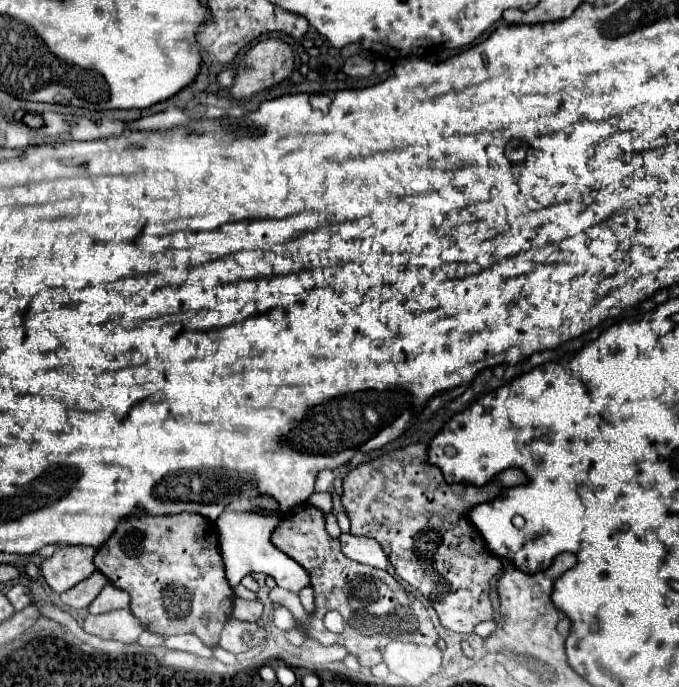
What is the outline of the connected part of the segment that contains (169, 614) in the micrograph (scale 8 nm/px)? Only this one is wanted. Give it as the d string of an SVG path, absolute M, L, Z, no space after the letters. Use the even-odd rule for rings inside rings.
M173 514L173 516L133 516L121 520L113 536L97 550L95 566L99 572L109 576L111 584L129 592L131 596L131 612L135 618L151 632L161 636L173 634L195 634L209 648L219 644L219 634L231 618L233 606L233 590L225 578L223 560L219 552L219 536L213 522L205 520L199 514ZM201 614L209 614L209 622L201 622Z

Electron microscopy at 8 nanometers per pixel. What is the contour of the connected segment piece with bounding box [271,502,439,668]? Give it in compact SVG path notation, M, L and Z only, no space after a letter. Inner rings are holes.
M309 502L297 504L287 514L283 514L279 526L271 536L271 542L275 544L275 548L301 564L311 578L311 588L315 592L315 610L311 614L311 620L303 626L303 632L309 638L315 638L319 644L341 644L359 660L361 666L371 668L381 662L383 648L391 640L425 646L433 646L439 640L427 608L387 570L375 570L371 566L347 560L339 548L339 540L331 538L325 530L323 512ZM327 610L337 610L343 616L345 630L341 634L333 634L323 626L323 616Z

